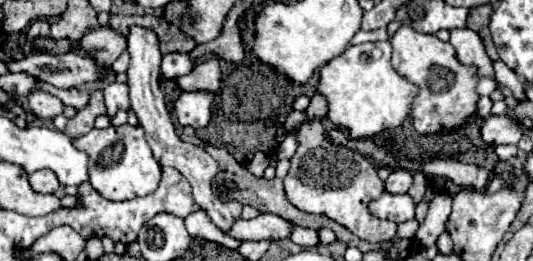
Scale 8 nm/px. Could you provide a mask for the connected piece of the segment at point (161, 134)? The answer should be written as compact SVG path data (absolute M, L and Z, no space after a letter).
M132 25L130 31L128 31L128 53L130 53L130 67L128 67L130 103L132 103L134 113L138 115L140 125L144 127L144 133L146 133L148 145L152 147L154 159L162 167L174 167L174 169L178 169L190 181L192 191L194 191L194 201L210 215L210 219L222 231L228 231L230 225L240 217L242 203L238 203L238 201L220 201L222 197L218 193L214 193L214 187L212 187L212 179L220 173L220 165L202 147L186 143L186 141L182 141L176 135L176 129L172 125L170 113L168 113L166 103L164 103L164 93L158 87L160 61L162 61L158 35L152 29L146 29L142 25Z

